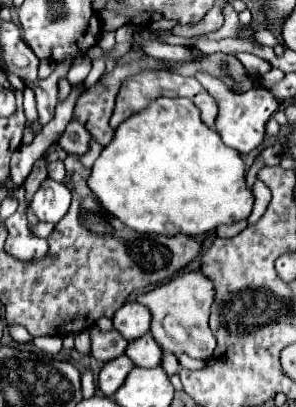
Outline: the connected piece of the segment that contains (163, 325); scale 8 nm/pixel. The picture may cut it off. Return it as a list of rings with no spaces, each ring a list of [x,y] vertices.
[[[189,271],[137,297],[137,301],[141,301],[141,305],[145,305],[153,315],[151,335],[161,345],[163,353],[173,353],[173,355],[187,353],[189,357],[195,359],[207,359],[213,353],[215,335],[207,325],[213,295],[215,295],[213,283],[203,273]]]

